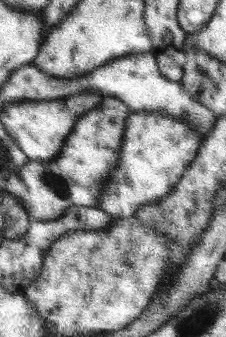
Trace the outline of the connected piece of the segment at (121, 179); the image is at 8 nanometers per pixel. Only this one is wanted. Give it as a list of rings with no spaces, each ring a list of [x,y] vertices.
[[[158,111],[128,115],[119,163],[112,171],[112,179],[104,183],[96,208],[112,216],[127,218],[135,215],[140,206],[163,198],[193,163],[203,140],[188,120]]]

